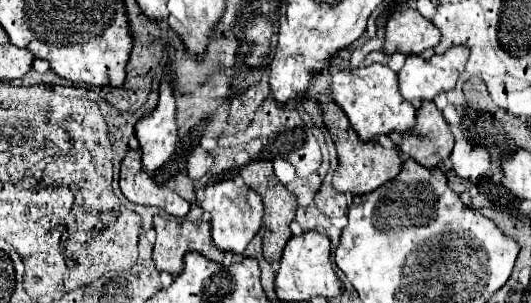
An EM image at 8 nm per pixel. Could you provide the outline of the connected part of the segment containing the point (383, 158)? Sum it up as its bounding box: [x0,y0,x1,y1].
[317,95,401,195]

